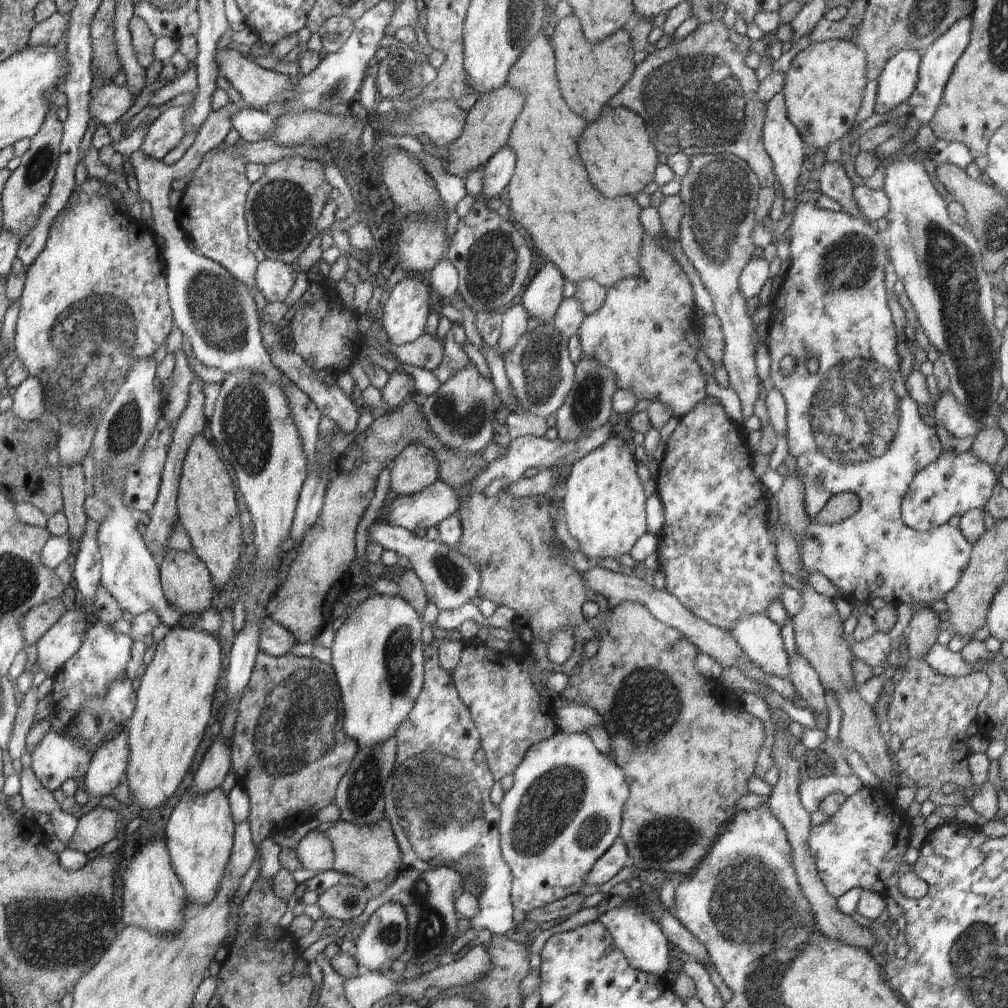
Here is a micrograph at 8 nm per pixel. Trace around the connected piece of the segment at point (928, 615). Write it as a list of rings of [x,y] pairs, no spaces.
[[[930,607],[913,614],[905,632],[906,642],[912,650],[913,658],[924,659],[930,648],[937,643],[936,639],[941,631],[938,624],[940,624],[939,614]]]

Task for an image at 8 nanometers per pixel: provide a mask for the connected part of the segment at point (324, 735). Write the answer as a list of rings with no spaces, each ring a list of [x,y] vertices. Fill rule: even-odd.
[[[262,651],[256,654],[249,686],[238,702],[230,753],[238,785],[246,791],[250,801],[249,827],[258,852],[267,835],[287,828],[294,830],[317,818],[322,808],[334,802],[340,779],[358,752],[358,744],[344,734],[340,704],[341,694],[331,664],[291,653],[278,658]]]

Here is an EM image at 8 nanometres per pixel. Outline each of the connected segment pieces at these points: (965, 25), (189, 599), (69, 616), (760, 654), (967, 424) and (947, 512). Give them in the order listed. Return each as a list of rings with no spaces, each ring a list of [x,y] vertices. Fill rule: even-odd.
[[[972,13],[960,20],[956,20],[954,24],[942,35],[936,39],[936,42],[922,52],[920,61],[920,78],[918,78],[918,84],[916,84],[916,90],[912,92],[912,96],[907,100],[907,103],[912,105],[912,115],[920,124],[926,126],[934,118],[934,114],[940,101],[943,97],[944,87],[948,84],[950,76],[956,62],[964,50],[968,46],[971,37],[972,30]]]
[[[169,549],[163,561],[159,563],[160,582],[164,591],[164,596],[168,604],[182,614],[190,616],[200,616],[206,608],[211,608],[212,598],[214,598],[214,586],[210,580],[208,567],[200,560],[195,552],[182,552]]]
[[[81,607],[68,610],[40,637],[36,643],[39,668],[53,676],[82,648],[84,634],[76,632],[76,624],[89,614]]]
[[[764,613],[740,618],[729,633],[750,660],[762,667],[766,674],[789,680],[790,660],[784,650],[781,632],[780,626]]]
[[[948,390],[939,396],[933,406],[936,424],[944,426],[953,439],[975,437],[980,432],[980,424],[958,404],[954,394]]]
[[[943,448],[942,454],[912,479],[901,504],[901,518],[906,526],[914,528],[914,530],[926,531],[946,524],[954,516],[961,517],[969,510],[984,511],[986,509],[986,504],[992,496],[992,489],[997,484],[993,467],[986,464],[984,460],[980,460],[972,450],[959,453],[955,452],[954,449],[946,450]]]

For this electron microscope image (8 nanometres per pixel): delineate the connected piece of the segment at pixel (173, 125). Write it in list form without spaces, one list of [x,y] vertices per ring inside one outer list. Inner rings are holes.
[[[182,105],[167,108],[151,122],[148,134],[140,147],[144,156],[162,160],[170,150],[178,146],[187,132],[184,125],[186,110],[188,110],[187,106]]]

